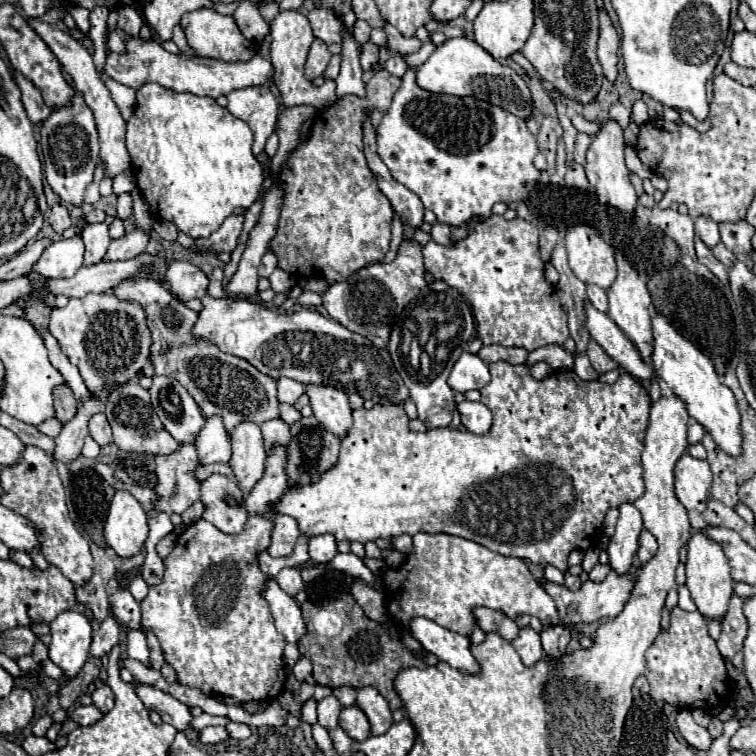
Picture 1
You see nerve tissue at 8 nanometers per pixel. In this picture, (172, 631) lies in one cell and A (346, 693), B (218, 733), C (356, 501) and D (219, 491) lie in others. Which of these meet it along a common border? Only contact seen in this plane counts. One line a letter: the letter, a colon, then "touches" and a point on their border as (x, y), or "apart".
A: apart
B: apart
C: touches (273, 504)
D: touches (227, 532)

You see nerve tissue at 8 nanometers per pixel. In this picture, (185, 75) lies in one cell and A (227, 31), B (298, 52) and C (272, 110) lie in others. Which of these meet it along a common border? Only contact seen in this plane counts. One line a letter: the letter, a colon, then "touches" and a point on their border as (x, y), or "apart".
A: touches (224, 60)
B: touches (272, 70)
C: touches (246, 86)

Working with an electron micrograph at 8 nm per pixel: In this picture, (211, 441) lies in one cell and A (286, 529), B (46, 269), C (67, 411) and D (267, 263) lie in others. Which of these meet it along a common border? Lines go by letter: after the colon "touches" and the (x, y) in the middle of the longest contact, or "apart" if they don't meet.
A: apart
B: apart
C: apart
D: apart

